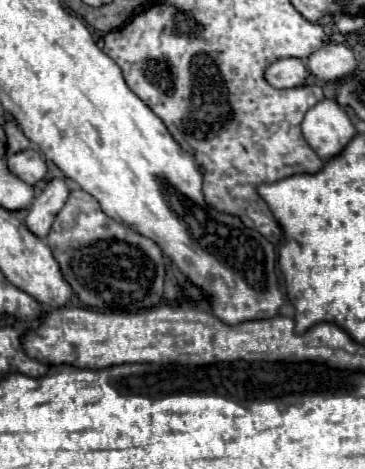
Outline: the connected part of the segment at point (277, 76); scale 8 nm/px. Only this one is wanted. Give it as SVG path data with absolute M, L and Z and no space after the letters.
M282 58L276 60L268 70L266 70L266 80L276 86L276 88L294 88L306 82L310 76L304 60L300 58Z

